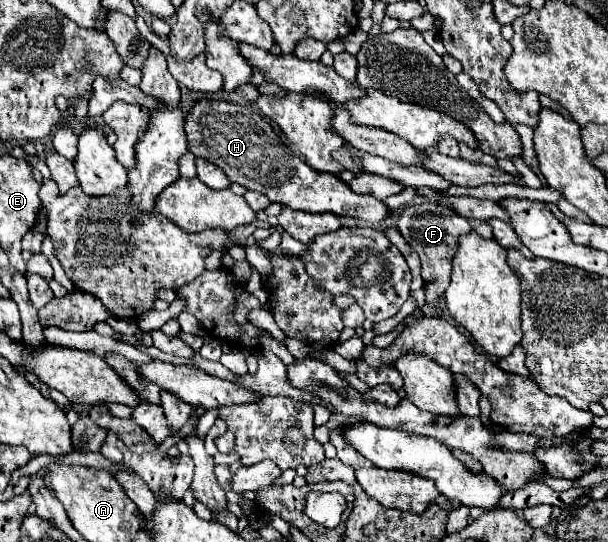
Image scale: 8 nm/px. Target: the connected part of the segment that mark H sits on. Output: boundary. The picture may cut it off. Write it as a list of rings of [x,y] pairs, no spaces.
[[[198,100],[186,116],[184,122],[184,130],[188,136],[188,150],[194,156],[202,156],[206,160],[210,160],[212,164],[220,166],[226,176],[230,178],[230,182],[242,184],[248,190],[256,190],[264,196],[270,198],[270,202],[278,202],[278,204],[286,204],[292,210],[304,210],[304,212],[334,212],[336,216],[352,216],[352,218],[362,218],[366,222],[380,222],[388,216],[388,208],[382,200],[374,200],[372,196],[360,196],[354,194],[348,184],[344,184],[340,178],[336,178],[334,174],[326,174],[326,172],[316,172],[314,168],[310,168],[308,164],[304,164],[304,160],[300,160],[298,154],[290,152],[286,148],[284,142],[280,142],[278,134],[274,132],[272,124],[268,120],[264,120],[256,110],[246,108],[246,106],[238,106],[226,100]]]

